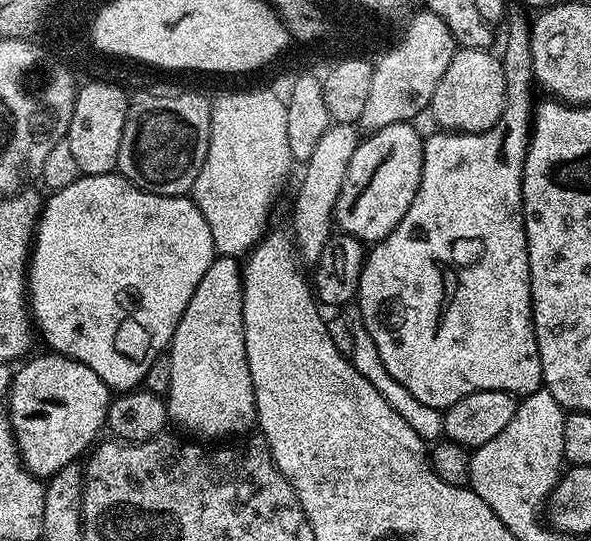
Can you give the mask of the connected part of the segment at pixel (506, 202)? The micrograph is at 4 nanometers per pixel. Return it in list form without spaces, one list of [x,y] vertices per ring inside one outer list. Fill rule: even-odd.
[[[510,16],[507,21],[509,34],[505,37],[505,110],[503,115],[487,131],[482,133],[455,133],[452,131],[436,131],[430,137],[424,138],[425,154],[423,155],[423,171],[419,191],[399,227],[391,231],[383,240],[376,242],[368,250],[365,258],[365,266],[359,279],[355,305],[361,308],[359,321],[365,325],[375,341],[376,350],[387,367],[387,374],[401,383],[411,394],[415,395],[421,403],[428,407],[444,411],[451,408],[459,399],[463,399],[468,393],[479,391],[503,391],[512,393],[518,399],[524,399],[537,389],[542,388],[541,380],[541,356],[533,330],[533,300],[529,290],[529,256],[527,255],[527,239],[525,238],[525,214],[521,212],[523,195],[521,184],[523,183],[523,167],[525,156],[529,150],[529,138],[533,127],[533,115],[535,112],[535,100],[533,101],[533,89],[535,90],[535,78],[533,75],[533,56],[531,55],[531,25],[521,17]]]

